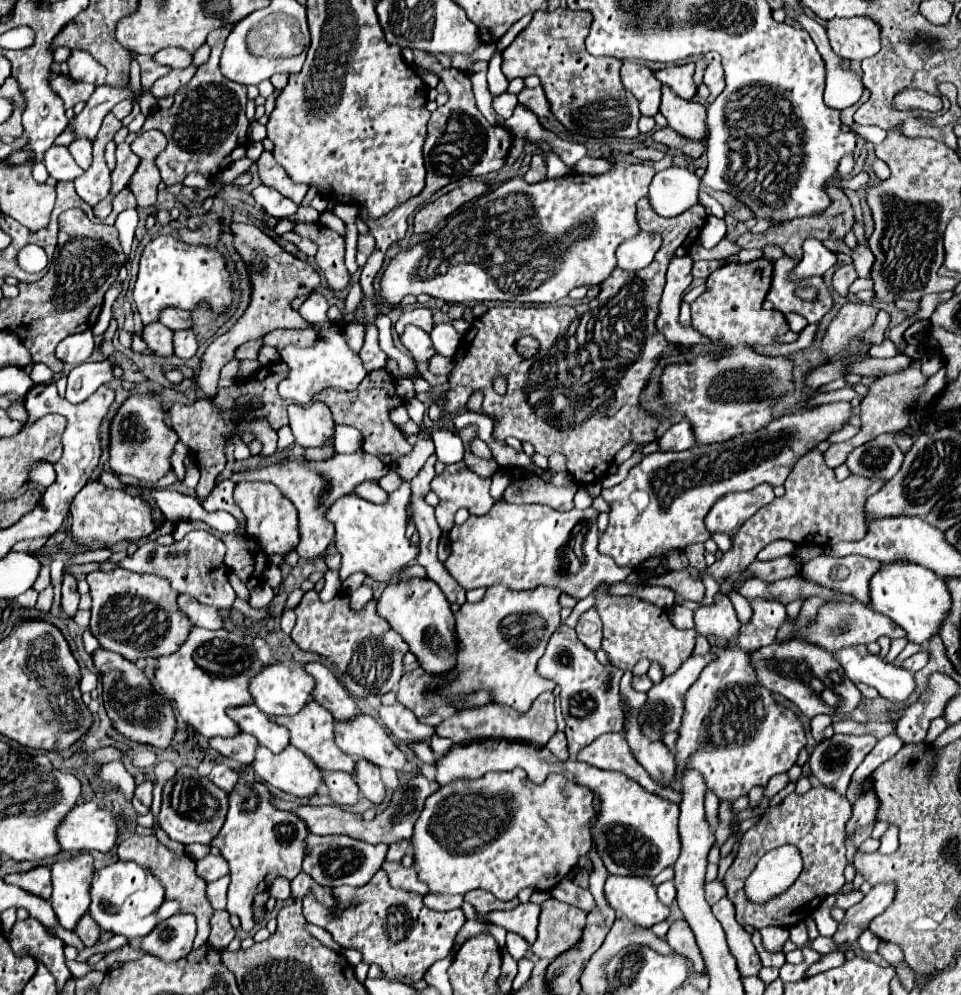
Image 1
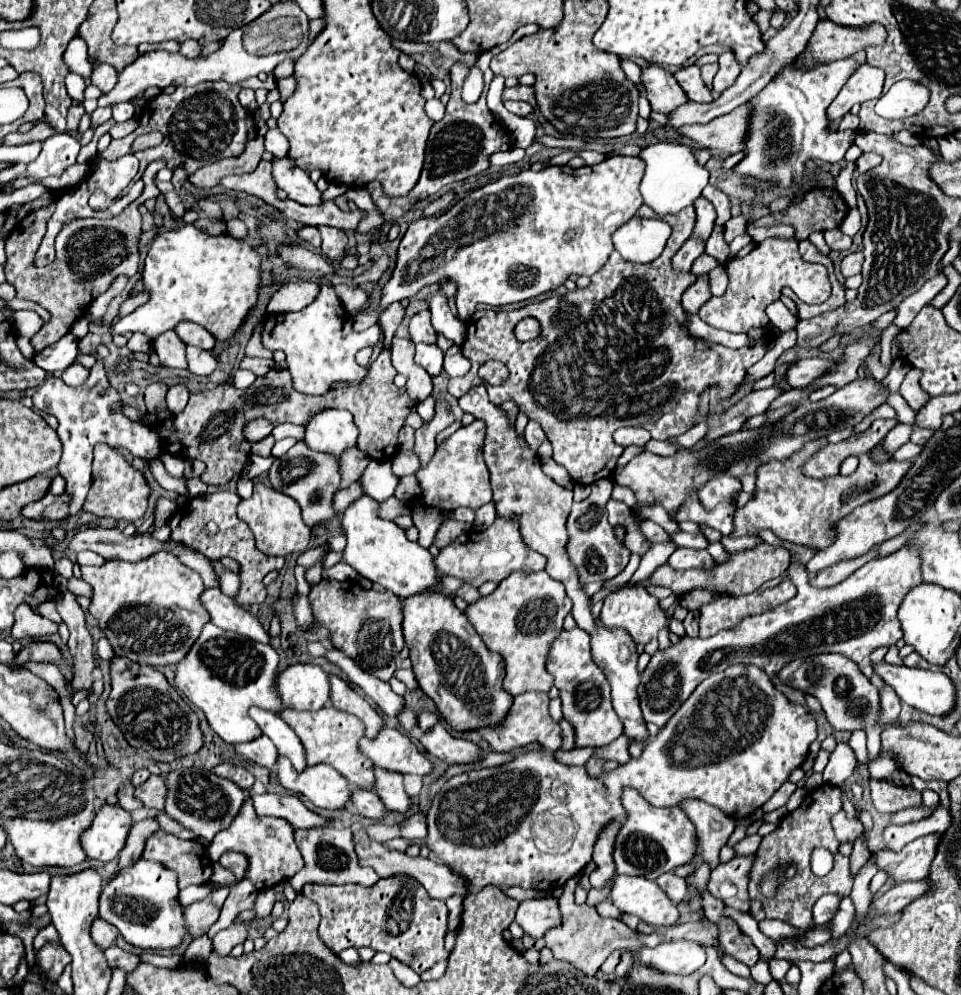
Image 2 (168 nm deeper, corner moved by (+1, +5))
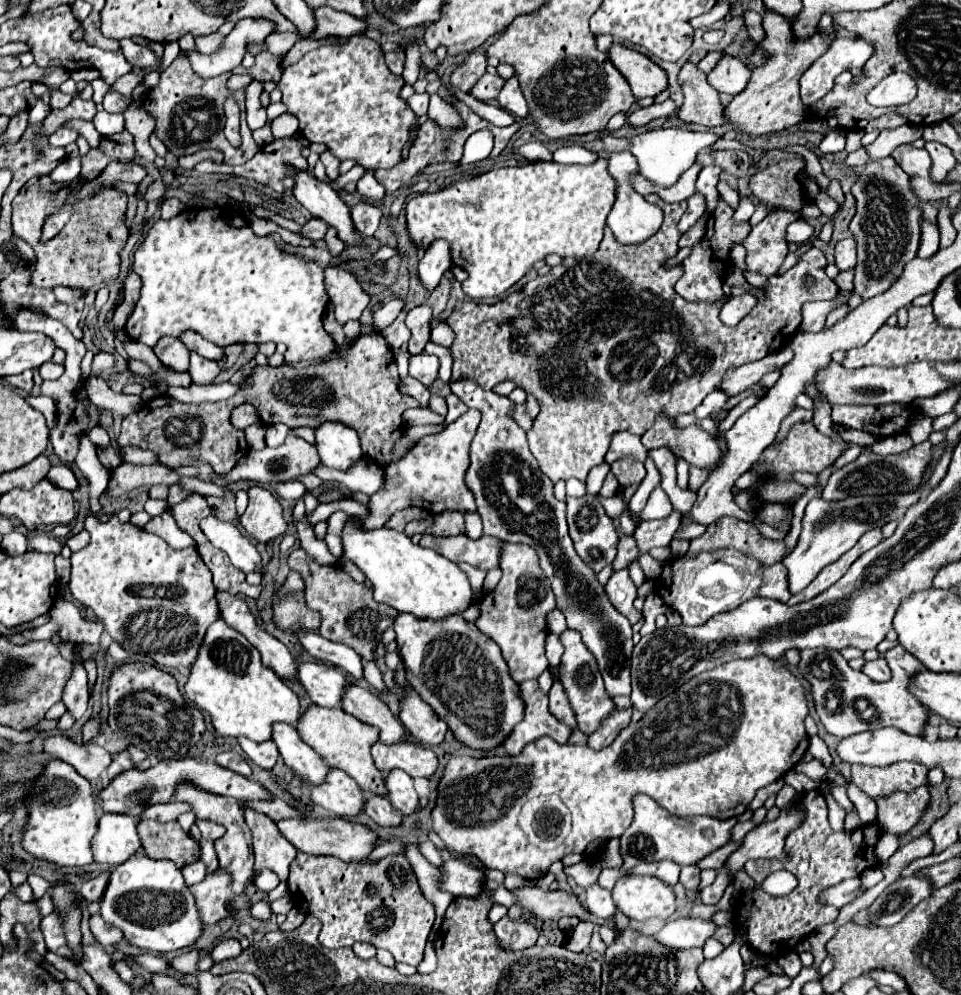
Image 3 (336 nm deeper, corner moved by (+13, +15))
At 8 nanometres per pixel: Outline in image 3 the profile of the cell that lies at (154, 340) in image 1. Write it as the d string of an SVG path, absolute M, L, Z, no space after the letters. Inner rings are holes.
M163 336L159 340L159 344L155 344L155 354L161 360L161 364L181 372L189 368L189 350L185 348L185 344L181 344L179 338L173 336Z

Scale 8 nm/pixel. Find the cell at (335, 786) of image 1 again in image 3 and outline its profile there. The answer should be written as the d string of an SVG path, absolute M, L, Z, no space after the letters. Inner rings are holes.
M369 796L365 798L363 812L371 816L379 826L397 826L401 822L401 814L393 812L391 802L385 796Z

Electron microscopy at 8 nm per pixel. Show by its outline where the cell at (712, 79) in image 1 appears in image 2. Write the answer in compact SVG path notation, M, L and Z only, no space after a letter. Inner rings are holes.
M733 52L721 54L719 56L719 72L713 78L713 92L715 92L715 96L725 92L737 80L739 72L741 72L741 66L739 66L735 54Z

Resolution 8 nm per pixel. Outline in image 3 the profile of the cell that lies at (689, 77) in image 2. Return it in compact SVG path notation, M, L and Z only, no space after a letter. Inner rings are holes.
M683 64L679 72L679 86L685 96L685 102L679 110L681 120L703 126L723 124L723 104L719 102L719 94L707 84L705 74L699 72L695 64Z

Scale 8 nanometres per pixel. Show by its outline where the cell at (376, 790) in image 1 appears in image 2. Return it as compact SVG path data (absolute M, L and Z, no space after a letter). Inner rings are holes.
M377 770L377 796L385 802L387 810L395 810L395 812L407 812L413 806L411 796L405 792L403 786L403 774L397 772L389 772L389 770Z

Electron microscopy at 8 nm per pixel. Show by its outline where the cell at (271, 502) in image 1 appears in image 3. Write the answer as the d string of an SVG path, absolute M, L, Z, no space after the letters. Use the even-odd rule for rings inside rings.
M263 486L249 488L249 506L241 514L241 526L257 542L269 542L277 536L285 536L287 520L283 518L281 502Z

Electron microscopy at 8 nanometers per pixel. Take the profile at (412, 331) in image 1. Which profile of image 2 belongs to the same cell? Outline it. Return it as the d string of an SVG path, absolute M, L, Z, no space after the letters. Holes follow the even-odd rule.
M417 344L415 352L415 362L429 374L429 376L439 376L443 372L443 352L433 344Z

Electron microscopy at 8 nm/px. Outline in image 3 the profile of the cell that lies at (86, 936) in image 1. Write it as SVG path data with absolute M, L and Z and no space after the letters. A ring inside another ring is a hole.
M93 914L89 918L89 928L95 936L95 940L101 944L101 946L111 946L111 944L117 944L119 940L123 940L123 932L119 928L113 928L109 926L99 914Z

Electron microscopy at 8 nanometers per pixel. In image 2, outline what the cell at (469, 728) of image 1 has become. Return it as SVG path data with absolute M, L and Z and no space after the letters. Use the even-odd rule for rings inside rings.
M525 692L525 694L515 696L509 716L505 718L505 722L501 726L477 730L477 732L497 752L511 752L513 748L525 748L527 744L533 744L533 742L541 744L543 748L547 748L551 752L561 750L561 728L549 714L549 696L545 692Z

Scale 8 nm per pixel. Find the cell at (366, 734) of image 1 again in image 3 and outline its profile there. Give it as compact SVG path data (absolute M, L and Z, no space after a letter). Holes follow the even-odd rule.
M405 740L401 744L377 742L371 748L371 756L381 772L401 768L409 776L429 778L437 768L437 756L431 748L419 746L413 742L405 742Z

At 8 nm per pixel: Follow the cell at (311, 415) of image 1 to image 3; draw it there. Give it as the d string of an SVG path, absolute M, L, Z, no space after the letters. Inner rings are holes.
M323 422L317 426L315 448L321 462L337 470L347 470L353 462L363 458L357 432L341 422Z

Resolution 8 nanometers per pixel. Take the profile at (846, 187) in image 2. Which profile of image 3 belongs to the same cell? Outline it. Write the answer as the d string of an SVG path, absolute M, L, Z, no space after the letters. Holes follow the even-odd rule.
M853 130L846 136L845 151L851 153L862 147L861 136L863 136L863 130Z

